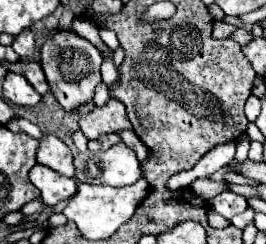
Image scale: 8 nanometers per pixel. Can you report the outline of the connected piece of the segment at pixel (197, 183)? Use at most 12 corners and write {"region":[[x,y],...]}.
{"region":[[198,178],[190,187],[209,201],[225,190],[226,181]]}

